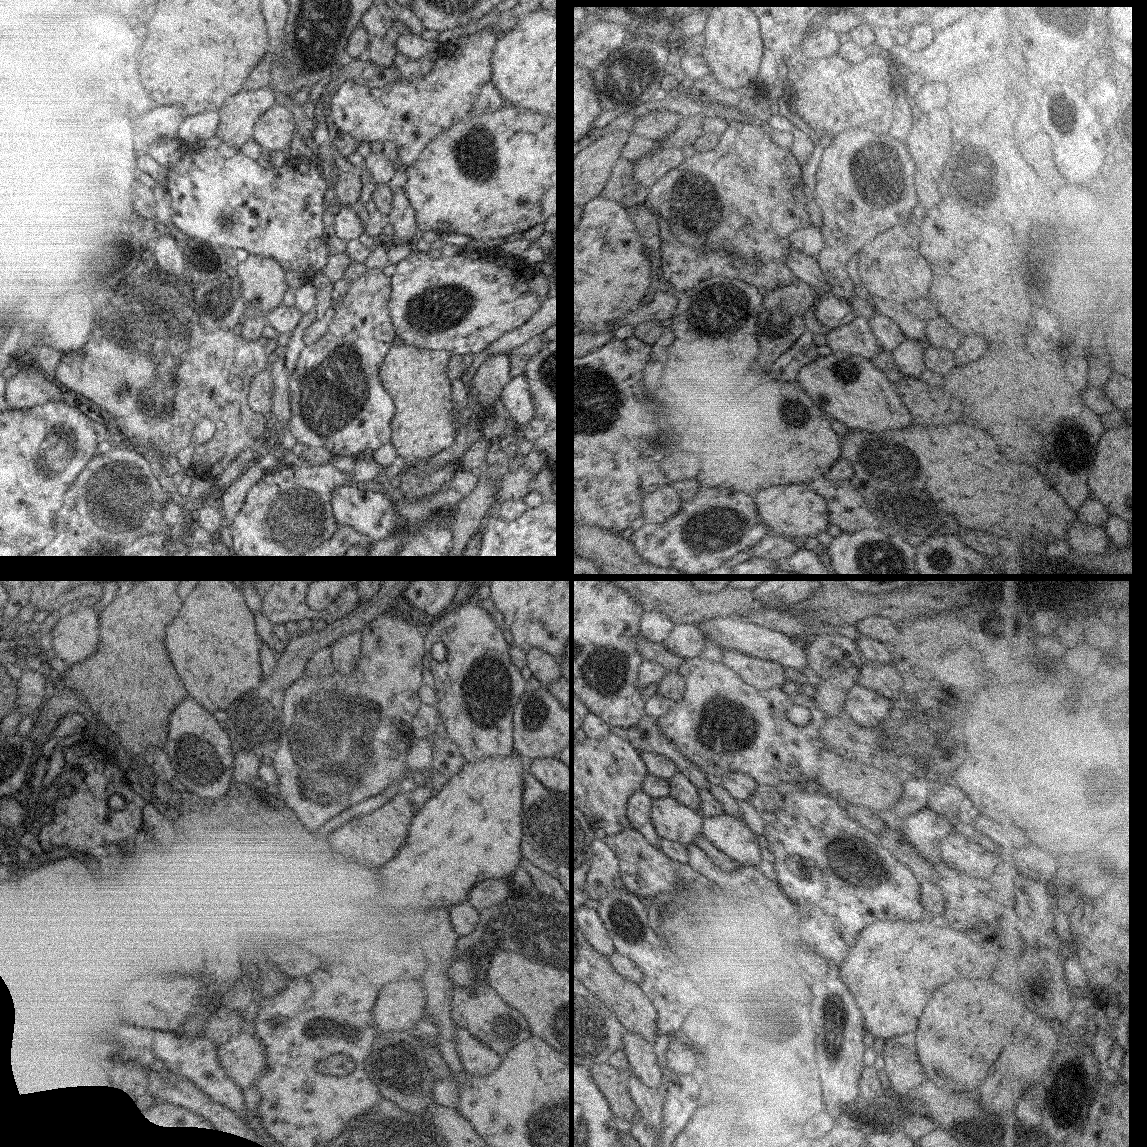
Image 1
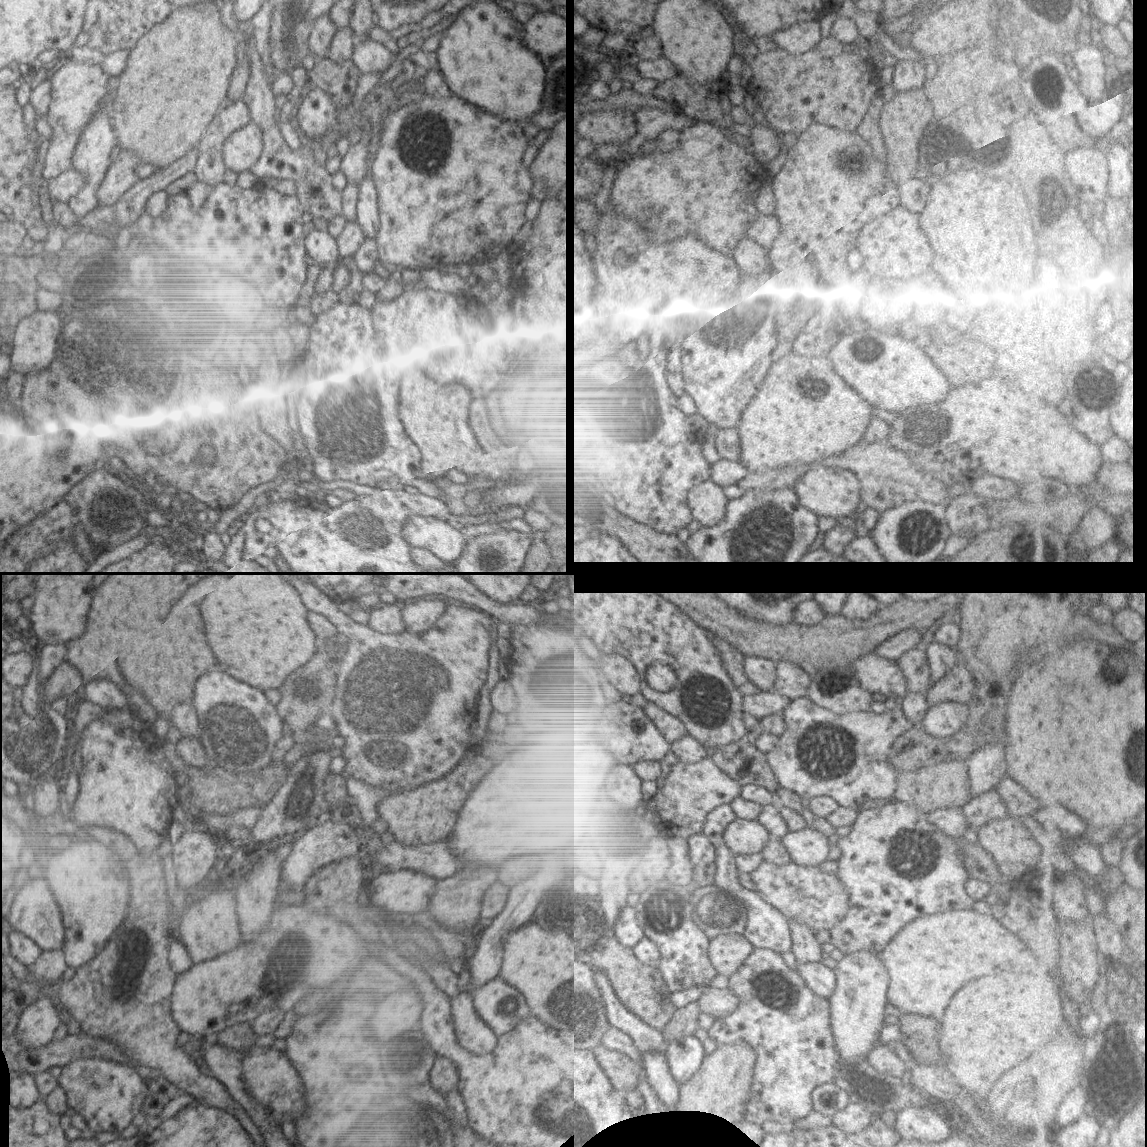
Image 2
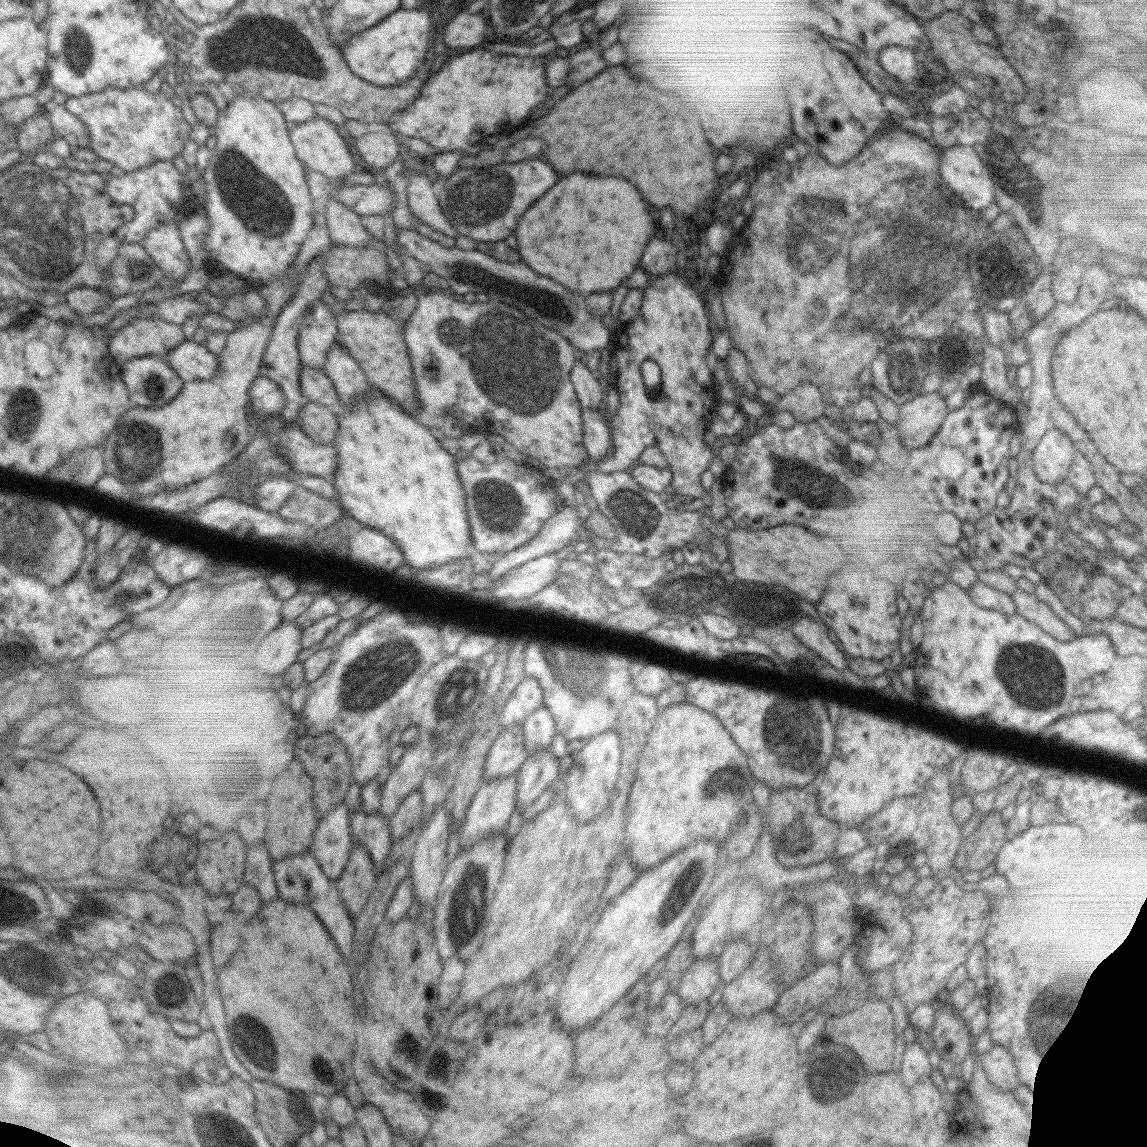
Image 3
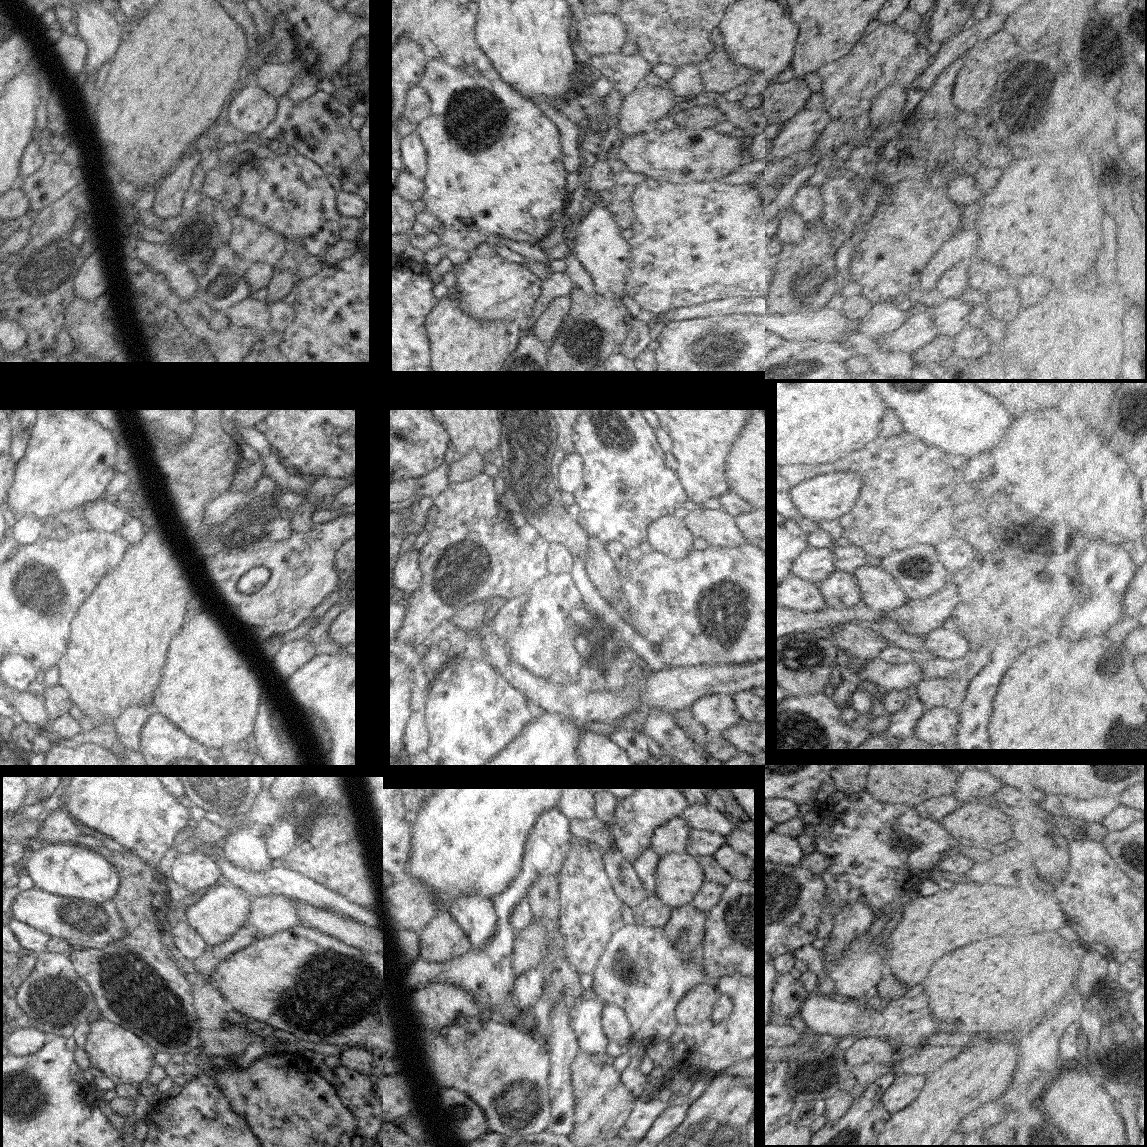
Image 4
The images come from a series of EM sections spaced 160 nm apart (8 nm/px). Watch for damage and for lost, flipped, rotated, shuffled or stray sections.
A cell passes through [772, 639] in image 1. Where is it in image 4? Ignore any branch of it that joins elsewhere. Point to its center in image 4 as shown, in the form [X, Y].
[890, 677]

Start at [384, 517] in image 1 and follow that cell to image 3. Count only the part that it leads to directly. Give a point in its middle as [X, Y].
[654, 480]

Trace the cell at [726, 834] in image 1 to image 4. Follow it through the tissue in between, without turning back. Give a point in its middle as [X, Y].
[775, 848]

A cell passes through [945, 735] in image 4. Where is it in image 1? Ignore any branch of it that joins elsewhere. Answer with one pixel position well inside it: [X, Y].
[865, 706]

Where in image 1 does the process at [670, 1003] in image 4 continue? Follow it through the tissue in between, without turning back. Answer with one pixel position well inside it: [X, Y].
[671, 991]

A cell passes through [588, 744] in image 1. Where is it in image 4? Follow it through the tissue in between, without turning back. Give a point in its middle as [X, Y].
[637, 818]

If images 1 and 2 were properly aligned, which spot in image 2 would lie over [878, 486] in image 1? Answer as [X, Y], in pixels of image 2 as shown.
[906, 452]

